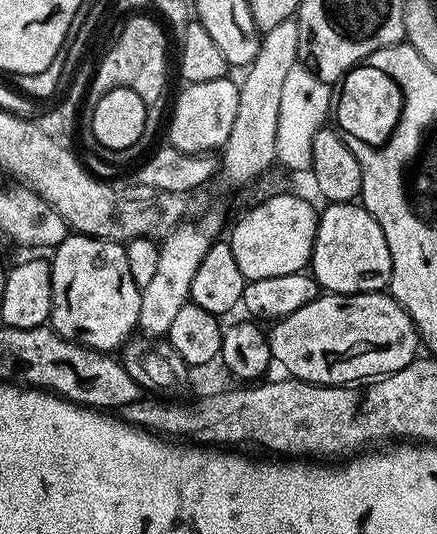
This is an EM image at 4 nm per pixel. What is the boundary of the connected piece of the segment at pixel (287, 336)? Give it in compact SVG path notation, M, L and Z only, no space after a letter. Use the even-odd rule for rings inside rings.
M359 292L356 295L321 293L301 309L275 321L268 332L273 361L280 364L295 380L318 385L348 386L356 380L373 380L396 373L417 359L420 350L419 336L413 320L388 292Z

